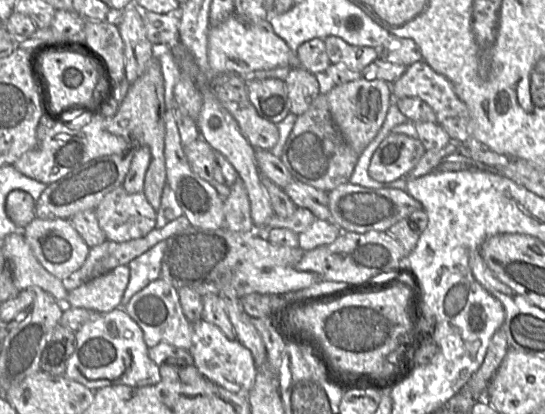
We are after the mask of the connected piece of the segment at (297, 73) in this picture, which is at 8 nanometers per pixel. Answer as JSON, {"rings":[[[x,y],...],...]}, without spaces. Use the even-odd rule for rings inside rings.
{"rings":[[[301,66],[292,67],[285,79],[290,113],[296,116],[304,113],[319,93],[315,74]]]}

